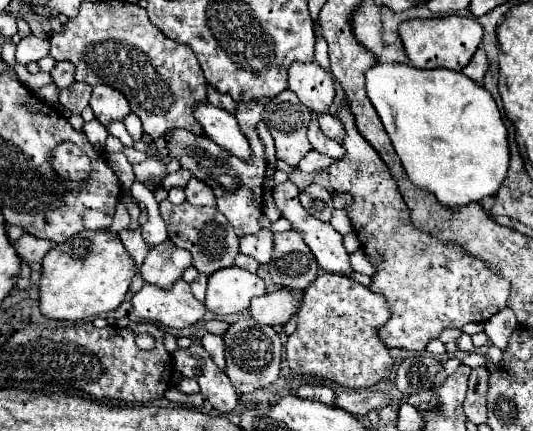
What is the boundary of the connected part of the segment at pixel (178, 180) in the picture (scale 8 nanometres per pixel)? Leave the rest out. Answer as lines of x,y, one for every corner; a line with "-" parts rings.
179,169
177,173
171,173
171,175
163,177
163,181
161,181
161,187
163,187
163,189
167,189
167,191
169,191
171,187
185,187
189,179
191,179
191,173
187,173
187,171

